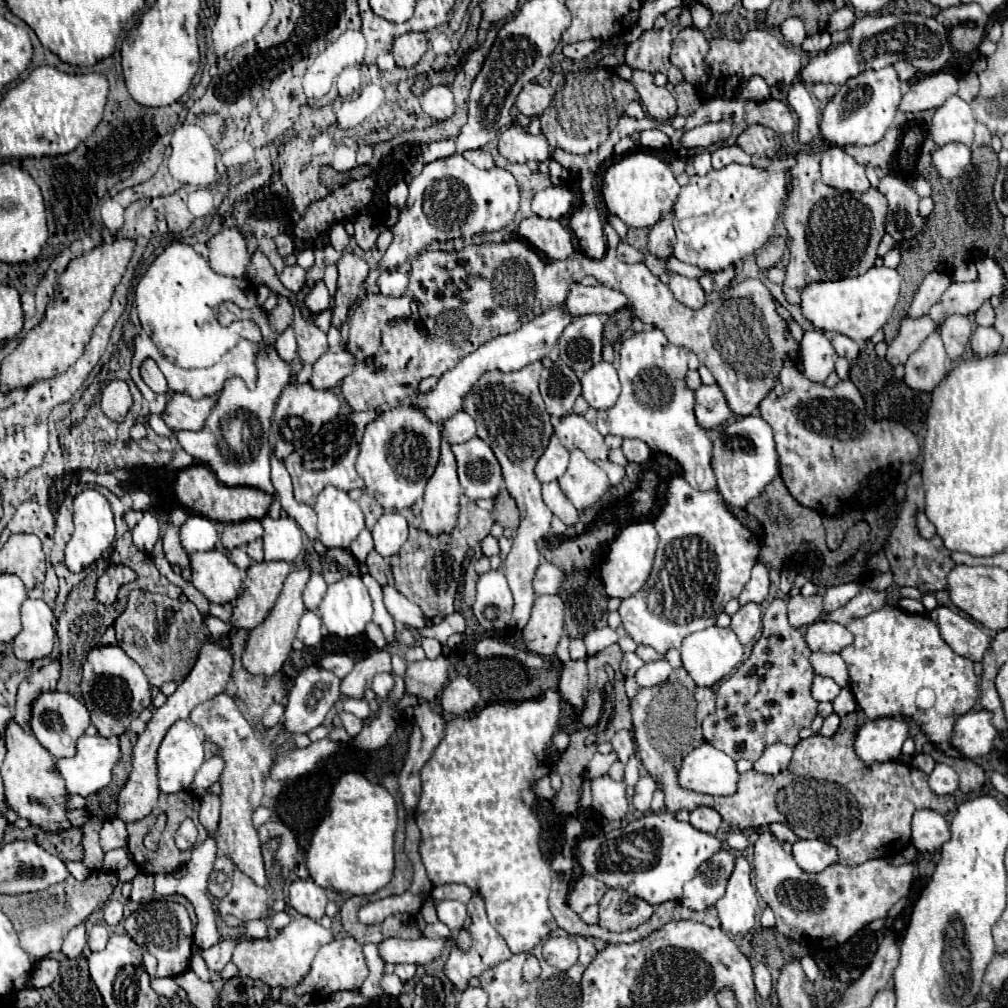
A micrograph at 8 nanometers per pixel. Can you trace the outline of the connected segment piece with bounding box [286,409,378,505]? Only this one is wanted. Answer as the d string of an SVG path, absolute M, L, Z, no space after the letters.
M362 411L362 413L348 413L348 415L338 415L336 419L328 421L322 425L322 429L312 437L310 445L304 445L296 451L292 451L286 457L286 469L290 471L292 483L294 483L294 497L302 503L314 505L316 495L326 487L332 485L340 491L352 491L352 489L364 489L364 481L354 469L358 451L360 451L360 441L364 435L364 429L378 417L378 411Z

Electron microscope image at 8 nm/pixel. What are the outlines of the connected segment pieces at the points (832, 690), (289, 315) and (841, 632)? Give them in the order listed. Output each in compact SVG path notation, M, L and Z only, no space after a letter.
M820 675L814 677L812 697L816 701L834 701L838 693L840 693L840 687L830 677L820 677Z
M278 297L278 305L274 311L270 311L268 315L268 321L270 321L270 327L278 333L282 333L286 327L292 325L294 321L294 309L290 305L290 301L286 297Z
M820 619L812 625L808 625L804 639L812 651L840 653L840 649L844 649L852 643L852 633L848 633L848 629L840 623Z

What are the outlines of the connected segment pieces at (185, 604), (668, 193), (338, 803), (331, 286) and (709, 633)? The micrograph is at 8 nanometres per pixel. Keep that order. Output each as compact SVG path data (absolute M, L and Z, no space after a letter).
M132 591L126 611L114 623L118 647L142 667L148 683L154 687L162 687L168 681L182 683L192 671L206 639L200 611L192 601L185 600L170 599L150 591Z
M636 151L614 163L604 175L604 203L608 211L620 217L630 229L654 227L670 209L680 193L680 185L670 167L652 153Z
M344 773L334 784L330 815L314 831L306 851L306 865L316 885L352 895L372 895L390 883L394 871L396 801L382 785L373 784L362 773Z
M329 265L325 270L323 281L326 284L332 298L336 293L337 278L338 278L337 266Z
M716 625L688 635L682 641L680 653L682 653L682 667L688 671L688 675L694 679L698 687L712 687L722 677L732 673L742 663L742 657L744 657L742 645L738 637L732 633L732 629L720 629Z

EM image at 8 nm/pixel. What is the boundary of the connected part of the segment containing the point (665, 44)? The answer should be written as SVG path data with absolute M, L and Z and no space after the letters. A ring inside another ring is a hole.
M668 26L663 29L646 31L638 41L626 47L626 65L632 69L642 69L650 73L664 73L670 83L680 83L682 73L670 63L672 35L668 35Z

